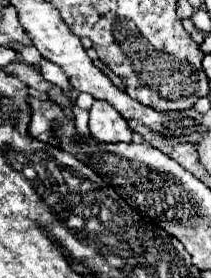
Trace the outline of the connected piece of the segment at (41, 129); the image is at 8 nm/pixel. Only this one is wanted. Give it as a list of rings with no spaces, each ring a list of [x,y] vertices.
[[[31,97],[31,125],[29,125],[31,137],[57,145],[57,141],[53,139],[53,133],[51,133],[51,123],[61,117],[63,117],[63,113],[59,111],[59,105]]]

